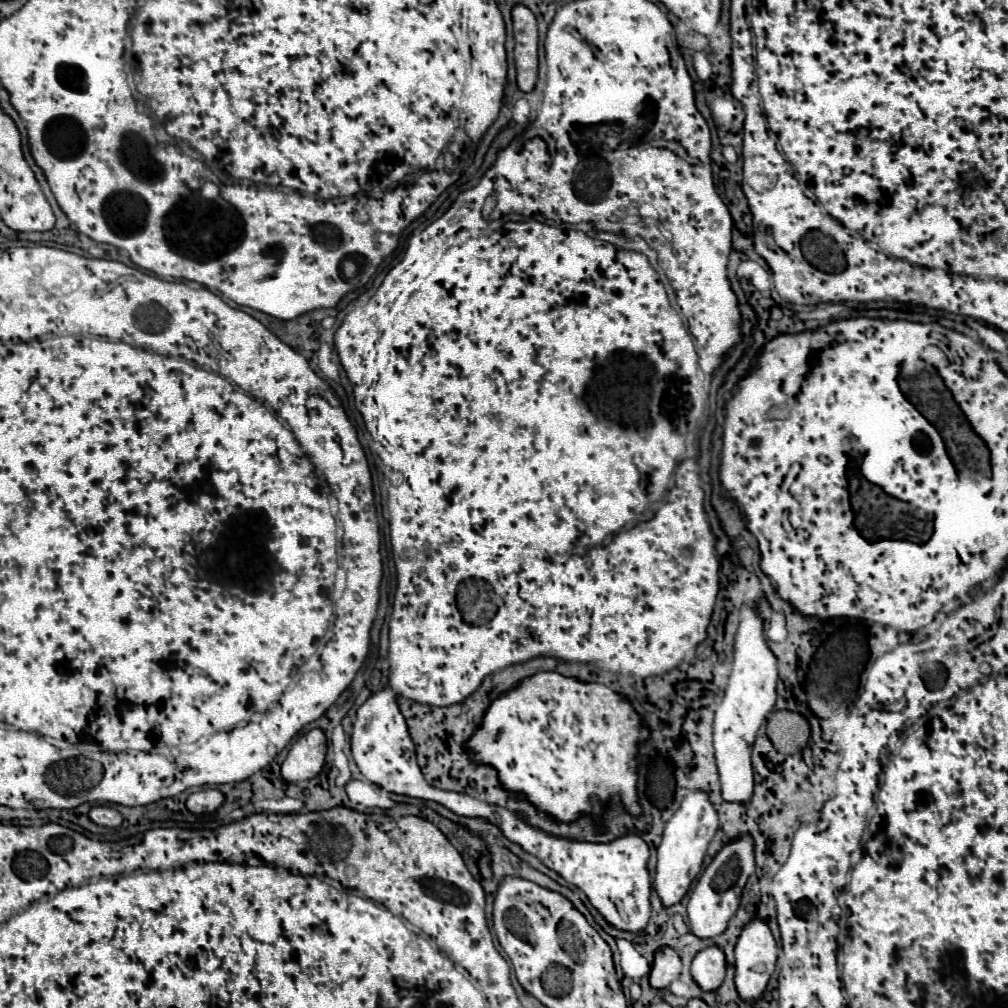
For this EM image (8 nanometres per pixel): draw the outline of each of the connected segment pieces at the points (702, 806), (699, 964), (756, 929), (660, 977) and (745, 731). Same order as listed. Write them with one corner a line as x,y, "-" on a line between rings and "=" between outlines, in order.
690,792
684,798
682,806
676,810
676,814
668,820
664,834
662,834
662,844
658,846
654,890
660,896
660,902
664,908
678,904
686,896
692,880
702,870
708,844
714,838
716,830
718,830
718,814
714,806
710,804
708,796
704,792
=
710,946
696,954
692,962
692,978
704,992
714,992
720,988
726,972
724,952
718,946
=
752,920
742,930
734,952
736,952
734,984
736,984
736,992
738,992
740,1000
750,1002
750,1004
762,1000
762,996
766,992
766,986
768,986
768,980
770,980
770,976
774,972
774,966
776,966
776,958
778,958
778,946
774,942
774,936
772,936
768,924
764,920
=
660,948
654,956
650,970
650,986
656,990
666,990
680,976
680,956
672,948
=
748,606
740,612
740,628
736,632
734,644
734,664
732,674
726,686
724,700
720,702
714,716
714,750
716,750
716,766
722,786
722,798
726,802
746,804
754,792
754,770
750,762
752,744
758,728
770,714
776,702
776,682
778,682
778,666
774,654
768,650
768,644
762,634
762,620

